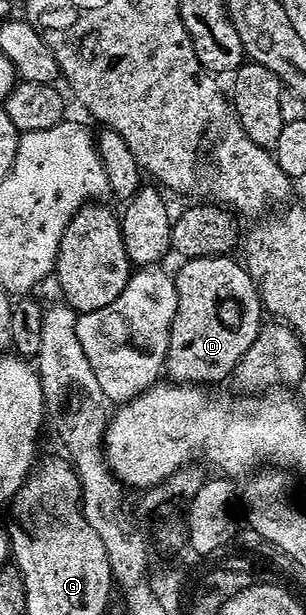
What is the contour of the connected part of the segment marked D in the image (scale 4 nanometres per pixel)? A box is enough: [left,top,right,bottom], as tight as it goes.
[164,254,264,385]

